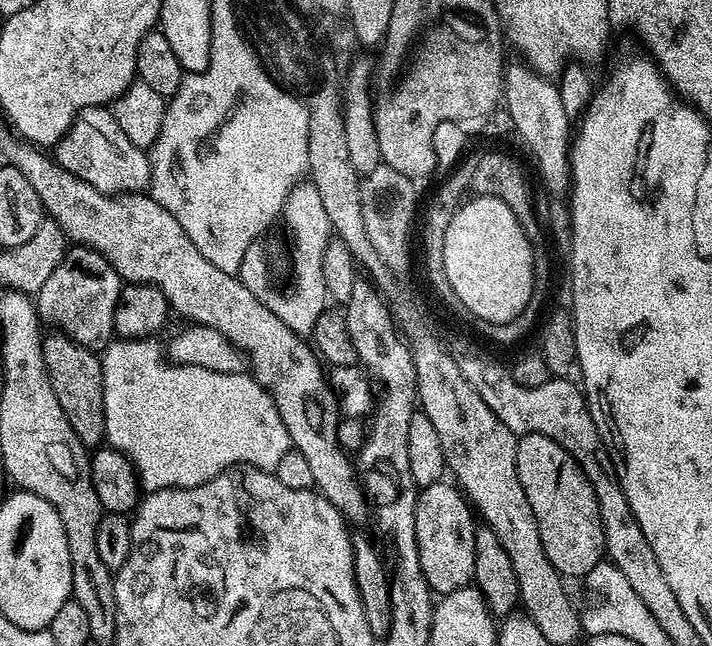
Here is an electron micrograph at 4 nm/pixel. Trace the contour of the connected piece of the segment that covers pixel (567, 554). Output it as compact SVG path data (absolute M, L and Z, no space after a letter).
M531 432L516 441L516 469L518 482L522 482L522 490L526 490L526 502L530 502L530 510L534 510L534 518L538 522L542 550L546 550L546 558L554 566L554 570L564 578L588 576L590 570L594 570L594 566L598 566L605 559L604 531L602 514L598 514L598 498L594 498L594 486L590 486L576 459L566 450L562 450L562 446L554 442L554 438Z

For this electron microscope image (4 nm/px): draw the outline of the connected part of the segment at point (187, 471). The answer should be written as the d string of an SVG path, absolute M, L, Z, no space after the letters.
M116 338L103 349L105 352L100 356L104 440L107 447L116 448L132 463L141 489L149 493L167 488L198 486L237 466L275 470L282 454L292 448L292 439L282 422L282 414L278 414L278 406L274 406L272 395L261 384L239 384L242 376L238 372L222 374L202 366L181 363L173 366L166 359L165 349L164 352L160 349L158 341L156 338Z

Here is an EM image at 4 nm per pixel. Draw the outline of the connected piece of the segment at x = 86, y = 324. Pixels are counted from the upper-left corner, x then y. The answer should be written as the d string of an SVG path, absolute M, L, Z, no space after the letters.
M72 246L65 252L62 262L58 262L54 274L46 278L42 290L35 293L34 303L41 321L48 323L49 320L53 329L82 346L95 349L96 344L103 345L113 339L114 306L121 287L120 275L102 254L93 248Z

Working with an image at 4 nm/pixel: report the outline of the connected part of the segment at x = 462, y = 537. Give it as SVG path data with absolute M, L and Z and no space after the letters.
M441 482L419 489L414 534L417 538L418 561L421 563L422 574L433 593L453 592L473 583L475 533L473 509L455 483Z

